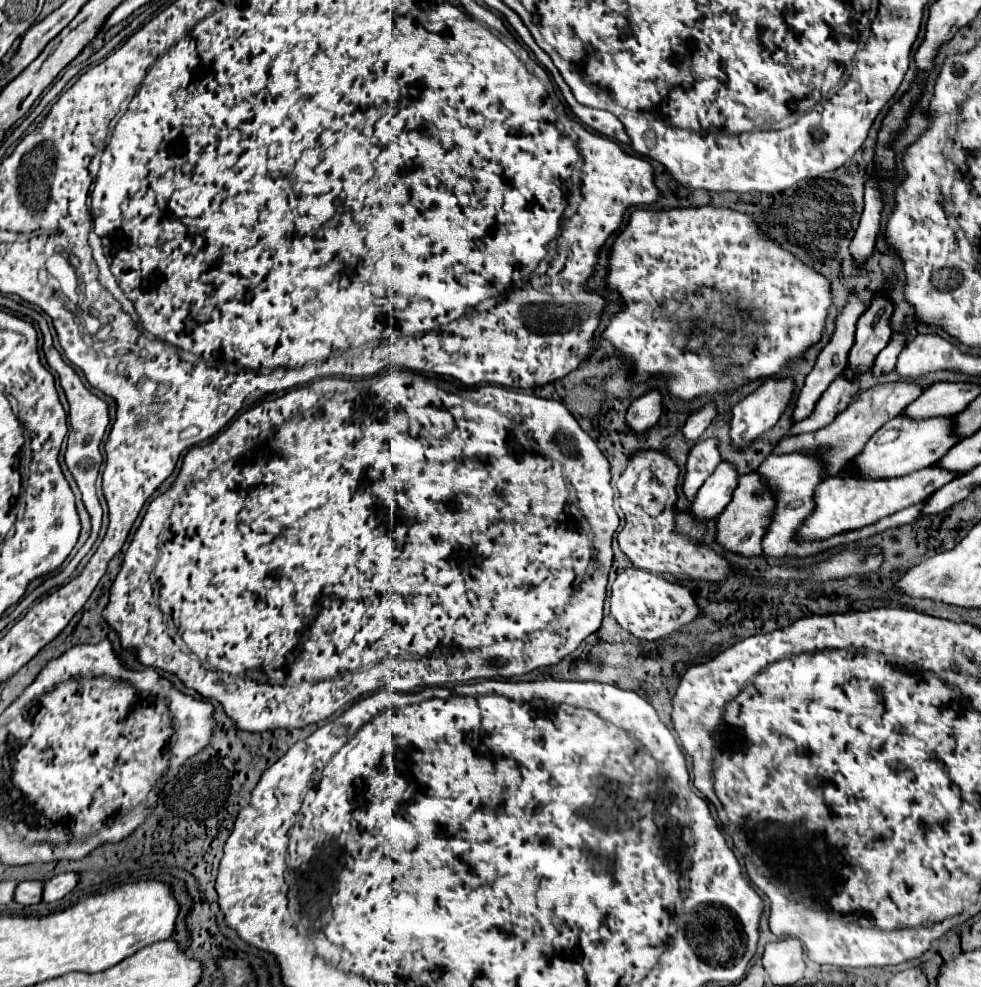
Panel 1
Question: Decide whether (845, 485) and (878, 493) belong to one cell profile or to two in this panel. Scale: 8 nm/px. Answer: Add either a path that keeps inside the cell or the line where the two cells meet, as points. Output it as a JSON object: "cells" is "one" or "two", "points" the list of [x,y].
{"cells":"one","points":[[880,488]]}

